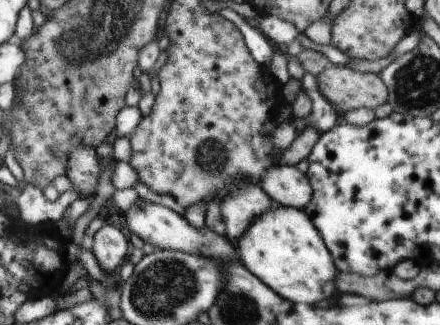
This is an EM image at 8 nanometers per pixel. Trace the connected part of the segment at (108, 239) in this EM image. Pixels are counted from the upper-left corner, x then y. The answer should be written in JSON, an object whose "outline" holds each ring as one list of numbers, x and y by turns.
{"outline":[[104,224,93,235,91,251,101,269,110,274,126,259,128,243,118,228]]}

